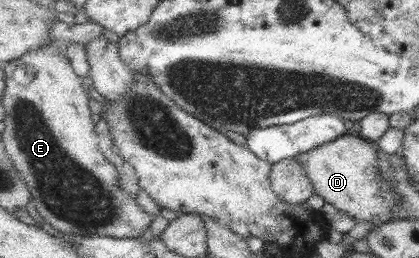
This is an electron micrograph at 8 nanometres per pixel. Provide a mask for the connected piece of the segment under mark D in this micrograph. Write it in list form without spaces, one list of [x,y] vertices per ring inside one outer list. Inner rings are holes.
[[[348,133],[335,142],[301,152],[294,157],[305,165],[307,176],[315,185],[316,195],[358,222],[369,222],[372,229],[401,220],[397,216],[403,210],[403,200],[395,182],[387,181],[379,168],[379,158],[371,141],[354,133]]]

